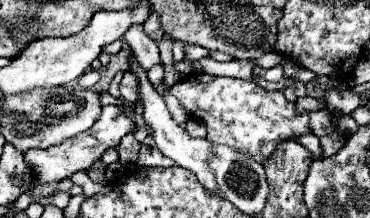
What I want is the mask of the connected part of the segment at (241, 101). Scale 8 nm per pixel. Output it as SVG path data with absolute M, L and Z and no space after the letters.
M195 72L179 80L171 88L171 94L177 96L193 118L199 118L207 126L207 140L235 148L259 164L269 160L279 142L313 134L309 128L309 112L297 112L297 104L289 102L283 92L267 92L255 82Z

